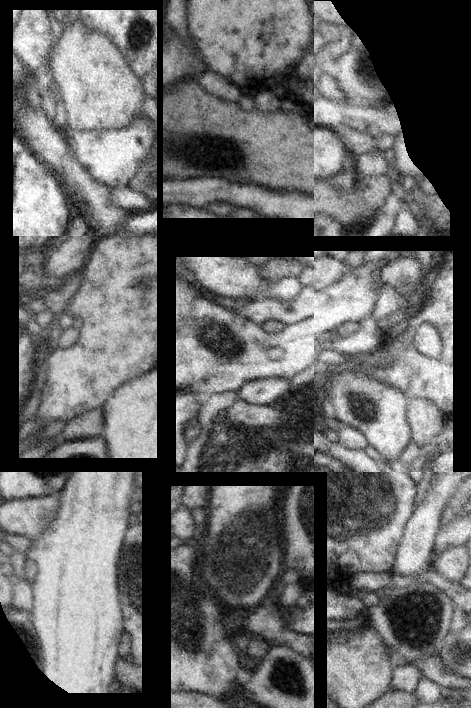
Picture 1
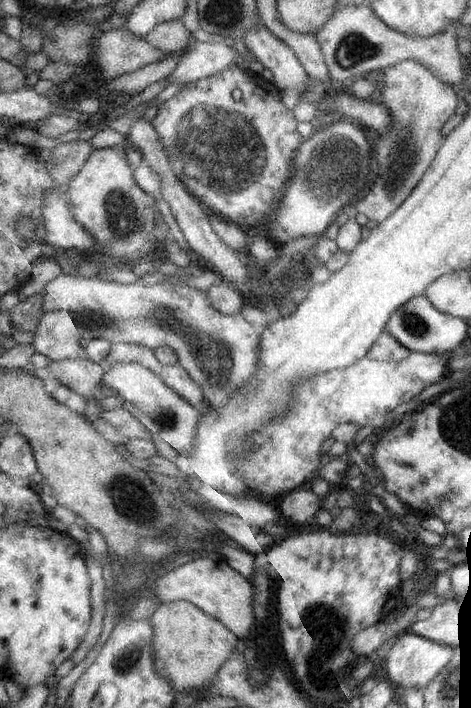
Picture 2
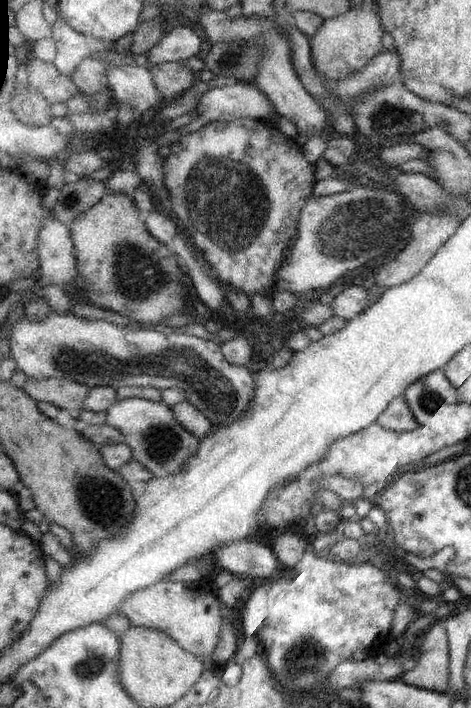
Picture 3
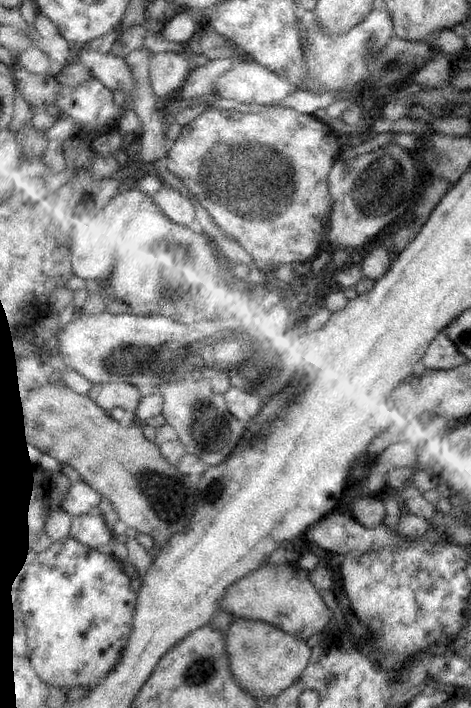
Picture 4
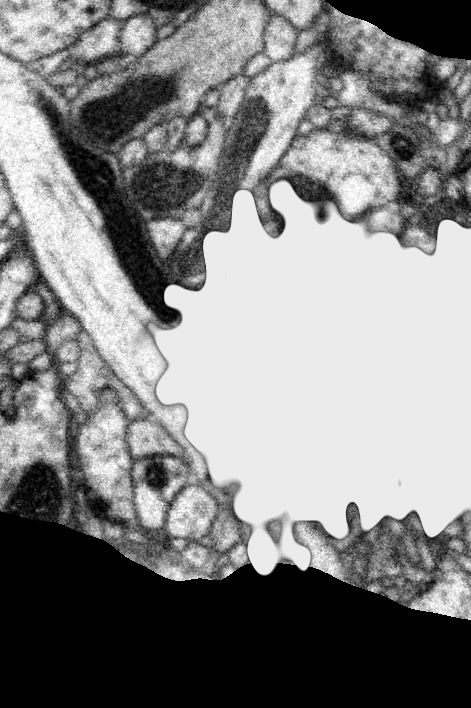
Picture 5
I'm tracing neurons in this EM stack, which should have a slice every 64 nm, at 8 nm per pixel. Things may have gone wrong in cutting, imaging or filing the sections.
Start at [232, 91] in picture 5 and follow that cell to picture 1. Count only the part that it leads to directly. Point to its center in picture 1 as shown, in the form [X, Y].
[320, 273]

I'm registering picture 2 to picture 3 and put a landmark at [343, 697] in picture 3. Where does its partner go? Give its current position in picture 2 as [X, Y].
[360, 663]

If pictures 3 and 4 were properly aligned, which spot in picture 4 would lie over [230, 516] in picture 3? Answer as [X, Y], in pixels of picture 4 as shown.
[299, 493]

